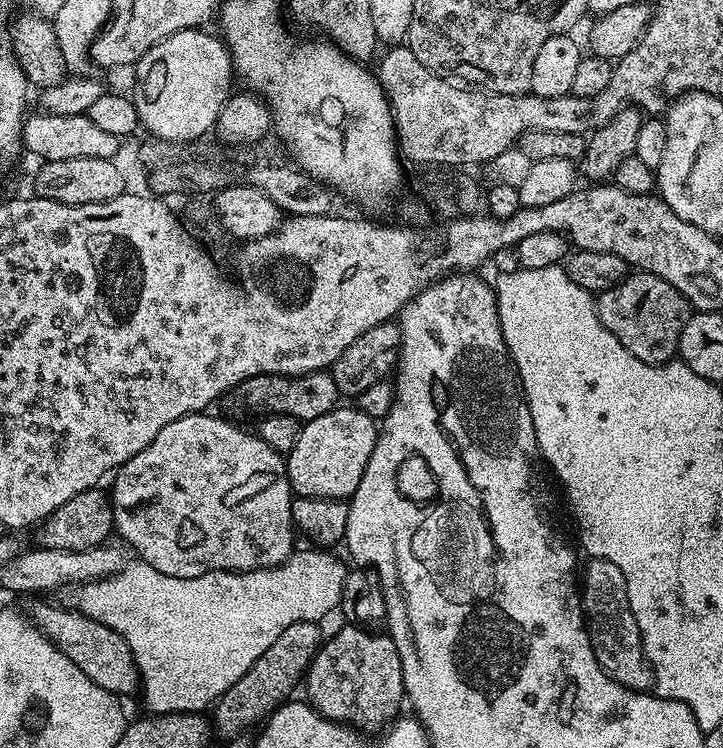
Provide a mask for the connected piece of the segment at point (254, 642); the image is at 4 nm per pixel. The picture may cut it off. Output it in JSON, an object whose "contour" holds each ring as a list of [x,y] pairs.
{"contour":[[[308,546],[305,552],[293,551],[292,555],[278,567],[259,568],[256,571],[248,572],[207,572],[194,578],[174,578],[170,574],[164,574],[162,570],[155,570],[154,566],[150,566],[144,561],[134,560],[134,563],[132,561],[125,563],[123,570],[117,572],[115,576],[105,576],[103,580],[90,580],[87,584],[79,585],[75,589],[76,604],[74,603],[74,608],[83,616],[94,617],[98,622],[109,626],[110,630],[122,634],[122,638],[126,638],[126,646],[130,646],[136,669],[140,671],[140,688],[143,689],[143,692],[145,691],[144,704],[148,707],[149,713],[158,716],[169,716],[175,712],[203,713],[205,710],[211,709],[220,696],[226,694],[226,690],[230,690],[230,686],[234,686],[234,682],[238,682],[238,678],[242,678],[242,674],[246,674],[246,670],[250,670],[250,666],[254,666],[254,662],[258,662],[258,658],[262,658],[262,654],[266,654],[266,650],[270,650],[270,646],[274,646],[274,642],[278,642],[278,637],[287,627],[300,621],[319,623],[323,621],[323,616],[330,615],[332,611],[335,613],[339,609],[342,598],[342,582],[346,582],[346,574],[350,568],[347,563],[344,565],[332,552],[335,551]]]}

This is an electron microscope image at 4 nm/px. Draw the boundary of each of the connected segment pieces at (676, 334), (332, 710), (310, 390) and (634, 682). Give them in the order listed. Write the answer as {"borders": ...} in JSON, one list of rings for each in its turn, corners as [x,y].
{"borders":[[[[633,271],[620,284],[599,293],[594,303],[600,324],[606,326],[606,330],[610,330],[610,334],[614,334],[614,338],[618,338],[618,342],[622,342],[622,346],[634,354],[634,358],[647,364],[667,364],[679,353],[682,326],[690,315],[690,305],[685,296],[670,286],[670,282],[658,278],[653,272]]],[[[344,626],[341,632],[336,632],[332,637],[325,639],[320,645],[320,649],[316,652],[316,657],[312,659],[312,663],[308,665],[306,673],[306,684],[308,680],[308,696],[313,708],[316,709],[320,715],[325,716],[327,720],[335,720],[337,724],[346,724],[357,730],[369,730],[368,728],[376,728],[375,730],[383,729],[385,726],[392,723],[401,715],[402,709],[400,709],[400,703],[405,703],[406,697],[404,695],[404,679],[402,678],[402,658],[398,658],[398,646],[394,646],[392,637],[387,634],[381,634],[381,636],[375,631],[367,628],[361,628],[359,626]]],[[[331,371],[311,372],[305,376],[255,376],[246,378],[231,389],[230,397],[244,412],[257,412],[257,417],[263,418],[269,414],[274,416],[292,416],[301,422],[322,418],[322,414],[330,414],[341,403],[342,397],[334,382]]],[[[593,557],[582,572],[581,605],[587,618],[586,627],[591,640],[591,648],[608,676],[620,685],[636,691],[647,691],[653,687],[655,680],[651,666],[645,658],[641,640],[641,630],[637,619],[630,609],[629,594],[622,570],[612,562]]]]}

